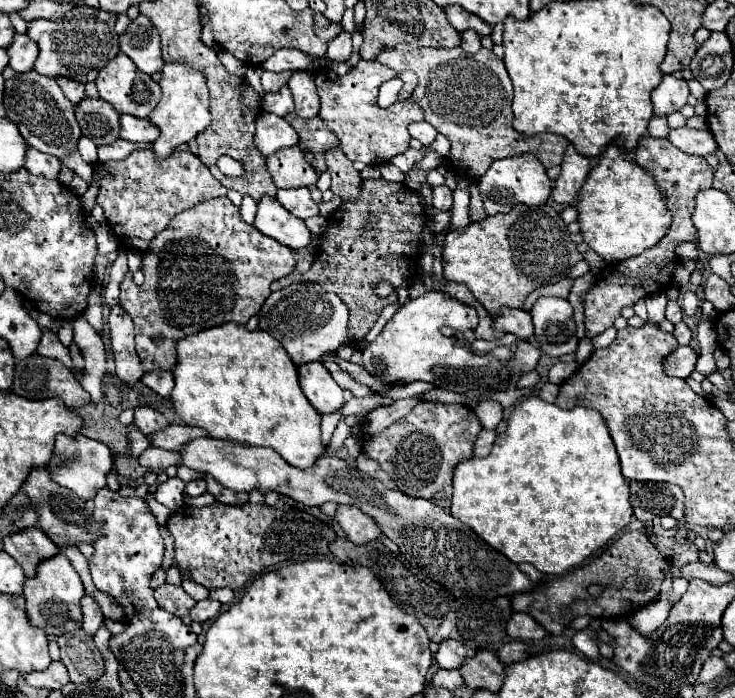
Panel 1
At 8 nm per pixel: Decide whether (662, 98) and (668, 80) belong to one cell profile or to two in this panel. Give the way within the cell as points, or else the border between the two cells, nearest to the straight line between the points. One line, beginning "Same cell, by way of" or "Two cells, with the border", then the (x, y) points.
Same cell, by way of (664, 89)

